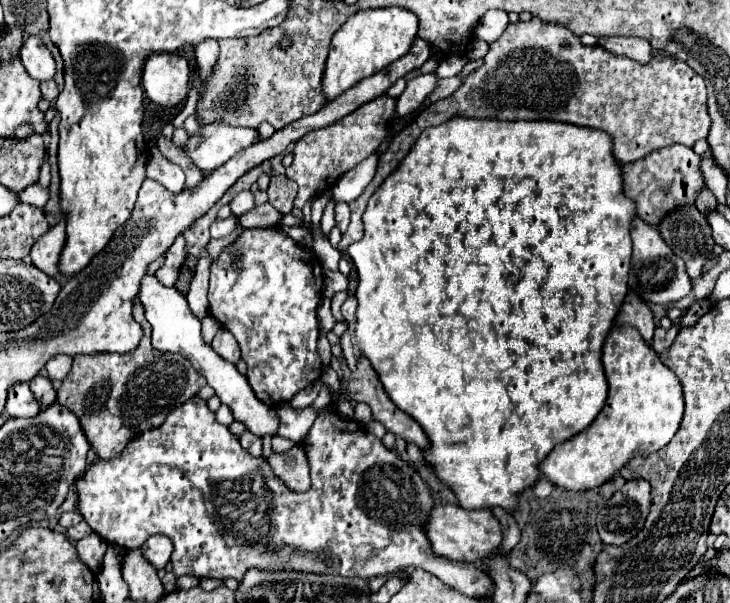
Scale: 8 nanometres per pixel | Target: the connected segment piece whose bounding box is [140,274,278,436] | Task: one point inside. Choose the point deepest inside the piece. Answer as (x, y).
(177, 330)

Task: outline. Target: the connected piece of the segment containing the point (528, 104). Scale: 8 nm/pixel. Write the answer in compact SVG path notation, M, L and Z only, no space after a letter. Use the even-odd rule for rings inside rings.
M518 20L490 44L484 64L452 96L424 108L394 136L386 154L378 160L372 184L350 204L352 222L340 240L340 250L362 238L362 214L368 198L410 152L422 130L438 126L456 114L498 120L558 120L600 128L614 138L614 156L628 164L660 148L672 144L694 146L696 140L706 138L712 126L706 100L708 92L702 76L684 60L676 60L662 50L652 54L648 64L640 64L600 46L584 46L580 36L556 22ZM564 42L568 42L568 48L562 48Z

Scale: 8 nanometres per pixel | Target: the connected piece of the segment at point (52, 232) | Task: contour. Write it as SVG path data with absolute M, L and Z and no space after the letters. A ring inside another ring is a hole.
M61 216L60 222L56 226L52 226L44 236L40 236L30 252L32 264L36 268L40 268L44 274L48 276L58 276L58 256L62 252L66 240L66 218Z

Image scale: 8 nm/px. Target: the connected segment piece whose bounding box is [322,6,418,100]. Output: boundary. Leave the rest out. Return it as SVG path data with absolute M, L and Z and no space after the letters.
M398 6L360 10L354 16L350 16L332 38L326 70L322 76L322 92L326 100L338 98L360 80L384 70L394 60L402 58L416 40L416 32L418 32L418 18L410 10Z

